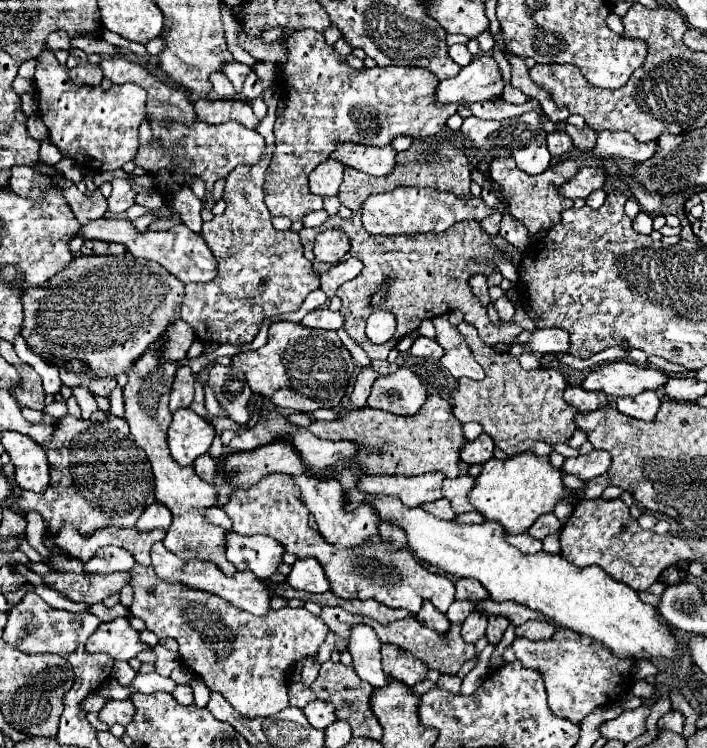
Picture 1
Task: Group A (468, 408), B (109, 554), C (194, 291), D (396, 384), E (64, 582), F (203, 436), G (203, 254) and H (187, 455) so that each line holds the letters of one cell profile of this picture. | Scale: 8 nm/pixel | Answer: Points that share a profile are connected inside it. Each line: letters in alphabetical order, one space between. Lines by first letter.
A
B
C
D
E
F H
G

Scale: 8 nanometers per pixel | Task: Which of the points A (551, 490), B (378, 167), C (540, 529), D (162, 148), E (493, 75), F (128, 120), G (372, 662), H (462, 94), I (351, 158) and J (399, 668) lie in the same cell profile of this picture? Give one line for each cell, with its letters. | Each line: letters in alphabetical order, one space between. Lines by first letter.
A
B I
C
D
E H
F
G
J

